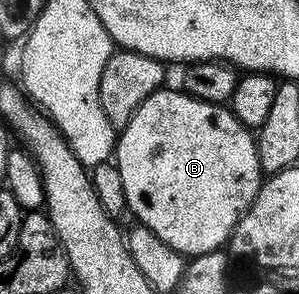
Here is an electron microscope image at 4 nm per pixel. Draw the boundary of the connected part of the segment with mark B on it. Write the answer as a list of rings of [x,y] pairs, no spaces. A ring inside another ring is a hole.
[[[182,89],[168,90],[156,91],[150,97],[146,97],[146,101],[142,101],[142,105],[138,105],[134,117],[130,117],[128,124],[119,132],[114,162],[118,173],[122,173],[122,186],[126,188],[126,201],[128,202],[127,210],[133,211],[140,218],[137,220],[143,226],[151,229],[158,237],[162,237],[162,241],[166,241],[166,245],[170,245],[170,249],[174,249],[178,254],[185,257],[195,257],[211,251],[219,251],[231,240],[232,230],[238,225],[240,218],[250,209],[254,197],[258,197],[260,192],[262,182],[260,154],[256,148],[256,135],[240,123],[238,117],[227,106],[196,99],[192,95],[187,95]]]

